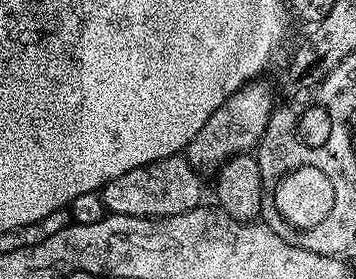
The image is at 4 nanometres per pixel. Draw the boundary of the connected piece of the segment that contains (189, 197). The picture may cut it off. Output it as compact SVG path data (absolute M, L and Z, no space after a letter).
M180 155L165 157L149 165L132 168L105 184L100 191L101 201L111 214L126 214L127 217L171 217L174 214L187 213L201 204L202 181L197 173L199 172L187 158Z

